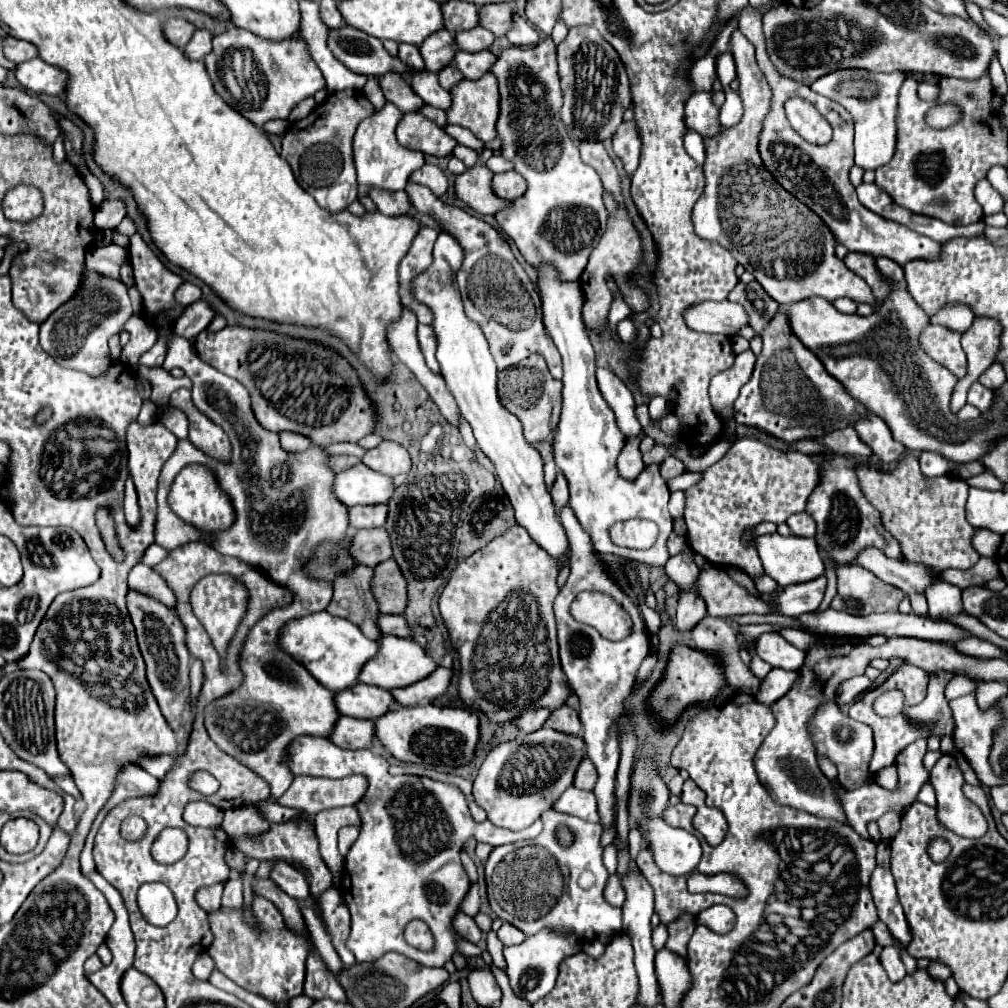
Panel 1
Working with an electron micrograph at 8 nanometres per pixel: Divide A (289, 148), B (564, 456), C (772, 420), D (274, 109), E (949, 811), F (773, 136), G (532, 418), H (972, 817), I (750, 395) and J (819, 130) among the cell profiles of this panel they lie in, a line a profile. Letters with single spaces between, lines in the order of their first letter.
A
B
C I
D
E H
F
G
J

